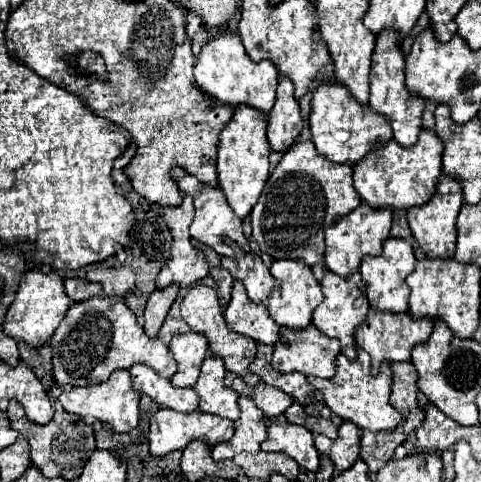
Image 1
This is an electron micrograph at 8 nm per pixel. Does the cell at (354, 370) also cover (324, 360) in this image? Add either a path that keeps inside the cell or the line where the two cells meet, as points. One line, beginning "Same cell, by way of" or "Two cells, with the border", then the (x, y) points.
Two cells, with the border (307, 378), (311, 376), (319, 378), (333, 377), (336, 374), (336, 359), (338, 358), (338, 355), (341, 354)

